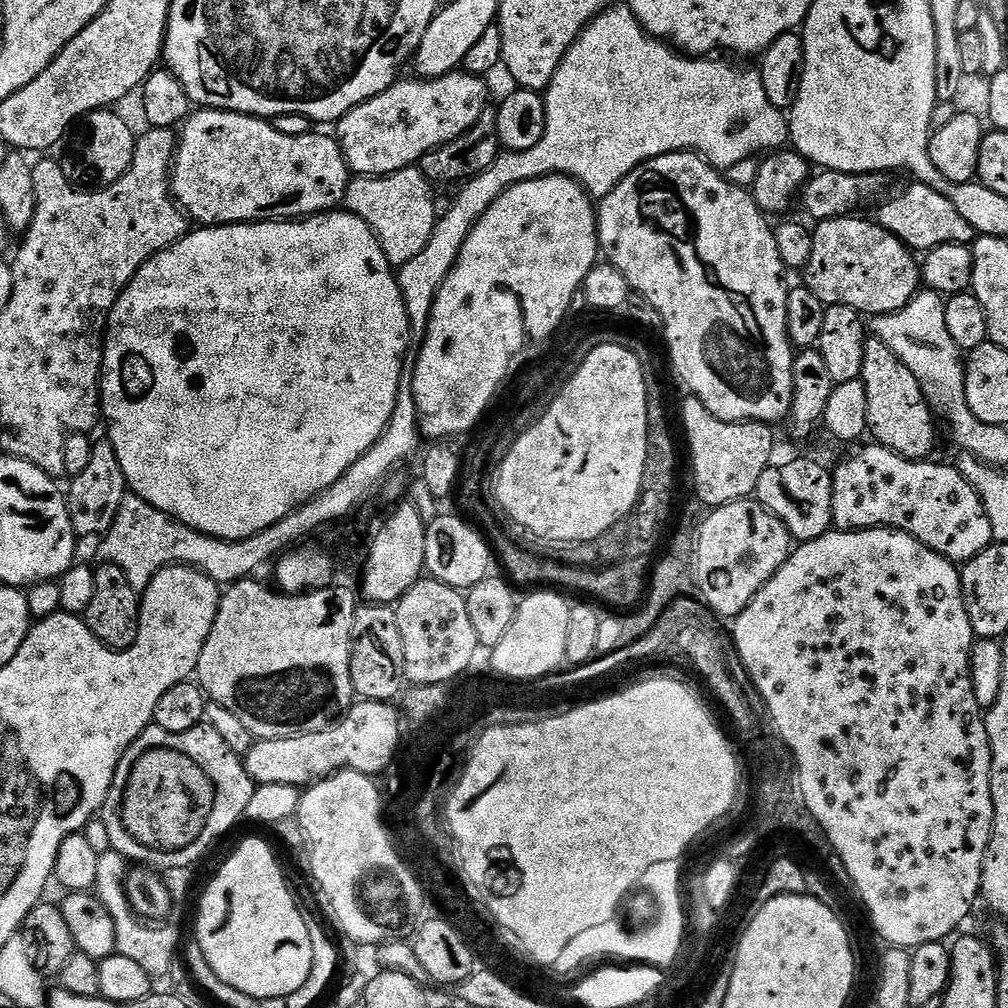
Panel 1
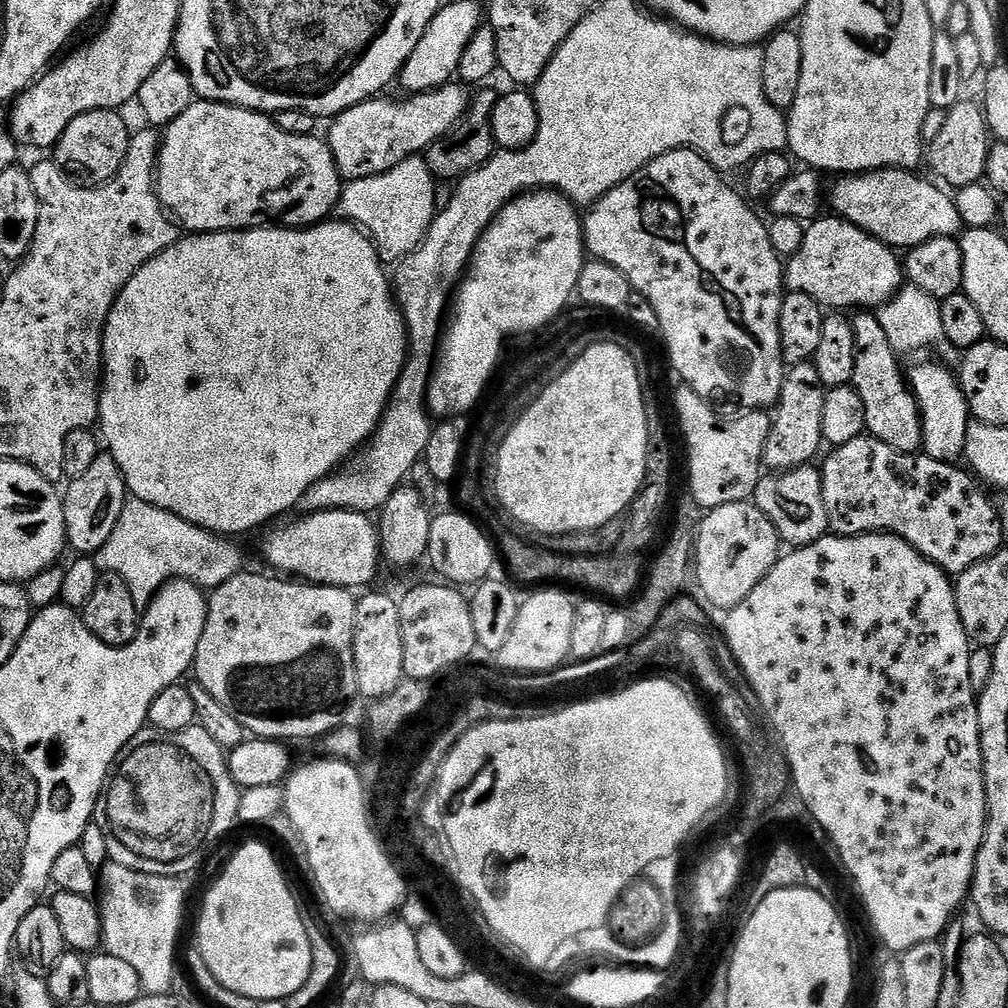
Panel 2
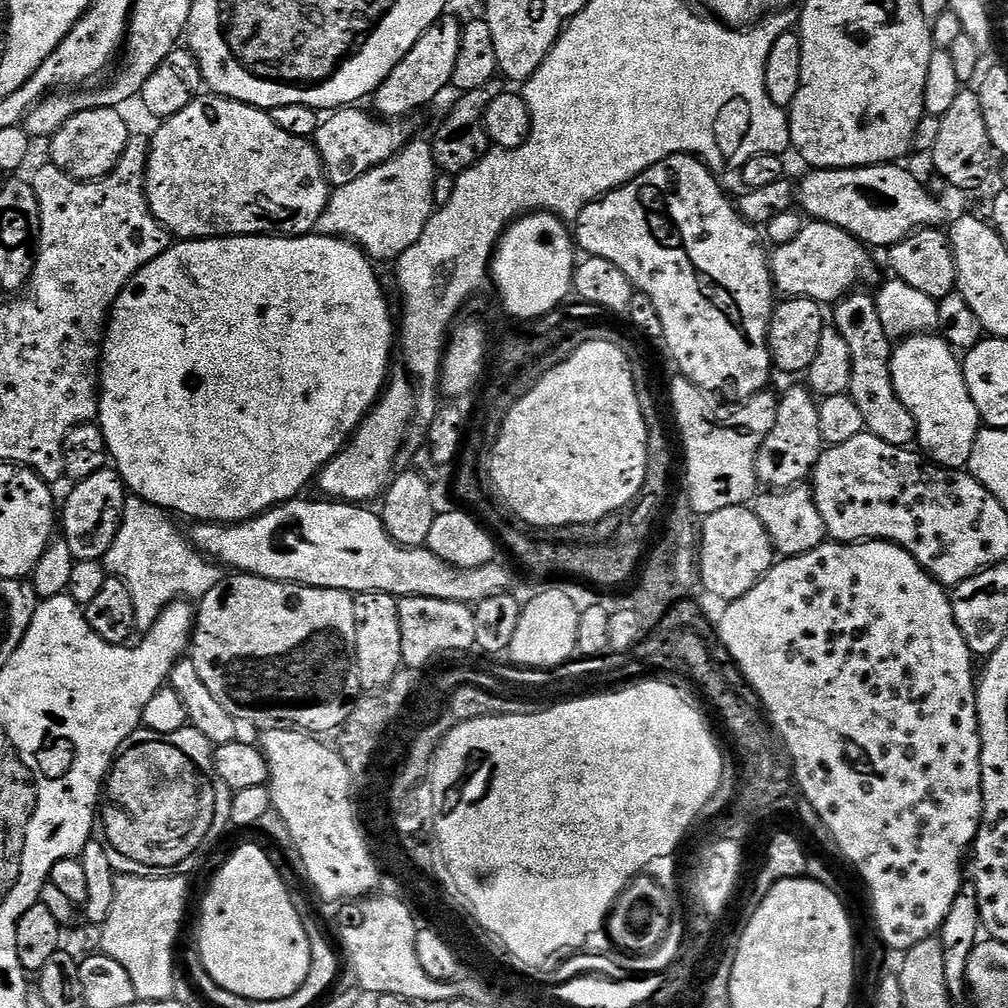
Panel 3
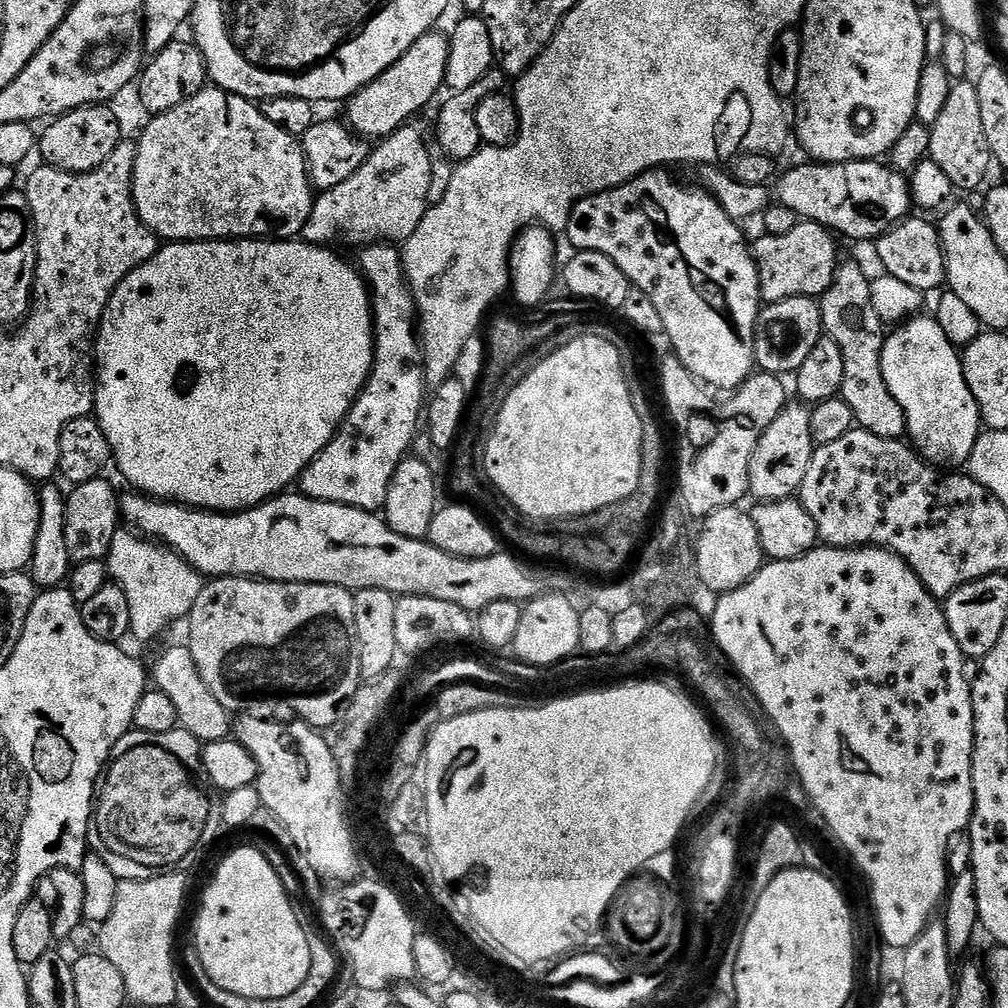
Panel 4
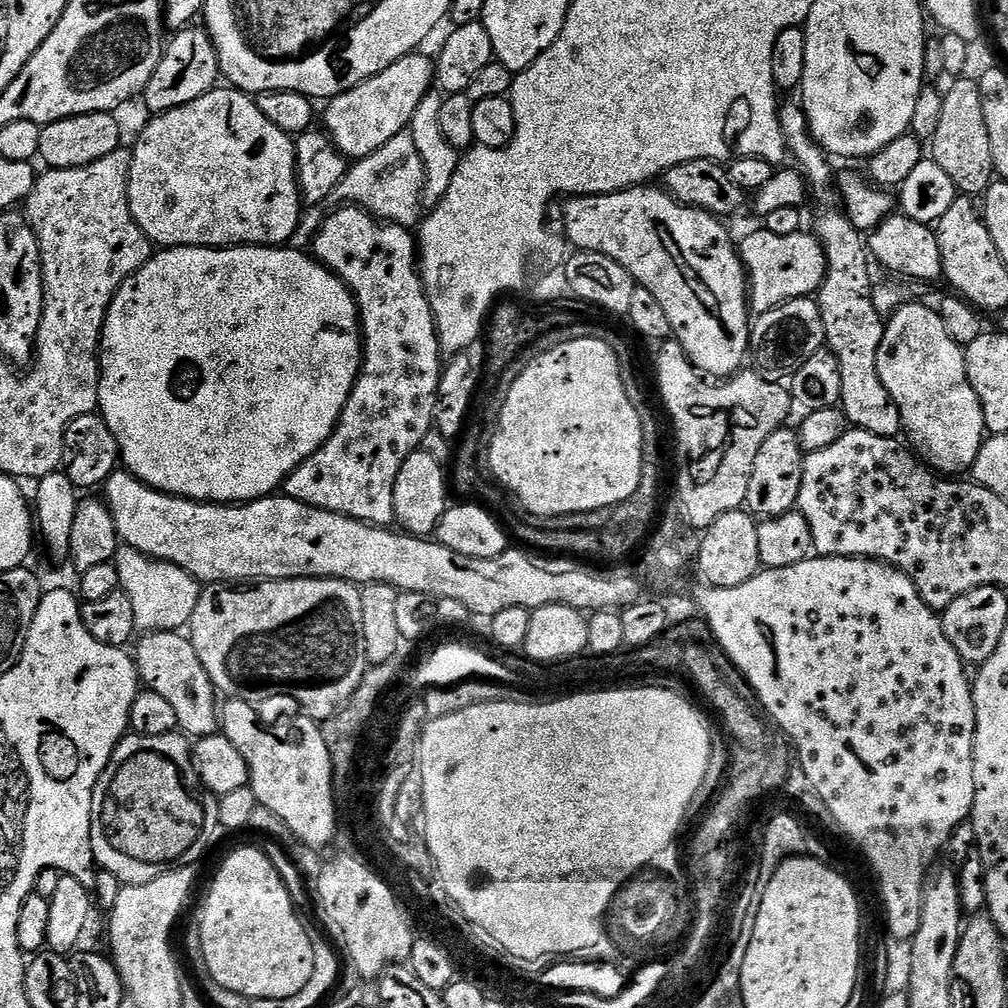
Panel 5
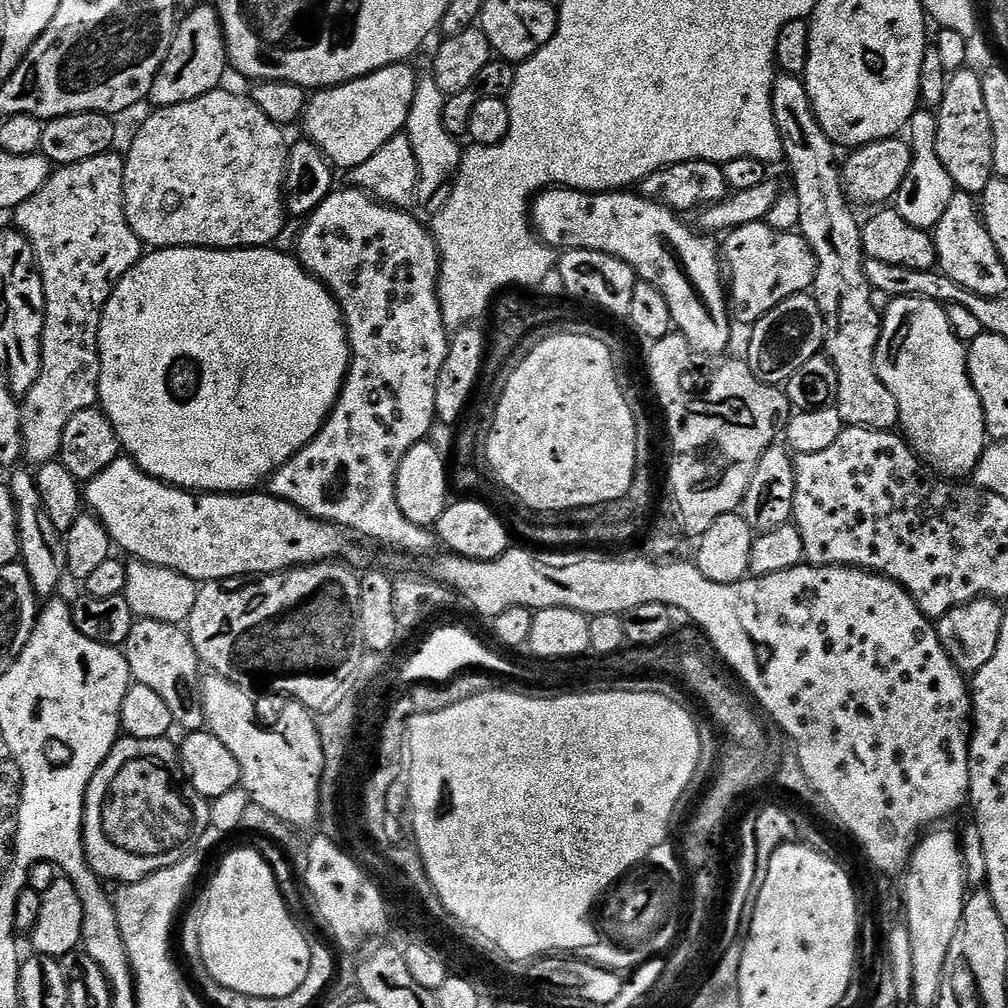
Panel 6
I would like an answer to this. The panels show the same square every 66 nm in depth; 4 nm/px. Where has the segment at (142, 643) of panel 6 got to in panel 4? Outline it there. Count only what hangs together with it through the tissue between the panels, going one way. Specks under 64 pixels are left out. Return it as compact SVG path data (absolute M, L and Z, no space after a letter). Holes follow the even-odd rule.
M186 646L172 648L161 658L160 665L156 668L156 676L154 672L154 688L174 702L180 718L179 727L194 734L194 738L198 738L201 745L222 742L233 735L233 713L228 712L226 706L222 706L222 702L214 698L214 694L210 694L210 686L202 682L202 674L198 674L198 666L194 666L194 658Z

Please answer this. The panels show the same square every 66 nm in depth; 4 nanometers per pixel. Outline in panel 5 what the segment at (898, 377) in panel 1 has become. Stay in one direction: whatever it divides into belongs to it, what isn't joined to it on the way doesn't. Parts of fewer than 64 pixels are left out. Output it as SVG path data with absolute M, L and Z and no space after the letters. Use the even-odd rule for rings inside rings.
M843 211L820 212L814 235L828 259L828 275L818 293L824 339L828 351L838 358L842 370L842 394L839 407L853 429L879 436L899 437L902 432L900 411L890 398L882 378L878 378L878 346L882 346L885 317L874 310L874 279L868 269L870 253L865 233L855 228Z

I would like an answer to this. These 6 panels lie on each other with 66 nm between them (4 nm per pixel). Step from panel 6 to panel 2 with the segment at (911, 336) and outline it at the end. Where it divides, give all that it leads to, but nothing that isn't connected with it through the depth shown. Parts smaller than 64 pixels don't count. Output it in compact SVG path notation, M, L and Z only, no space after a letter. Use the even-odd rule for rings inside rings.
M924 360L921 364L914 365L912 369L907 369L906 380L912 395L916 398L916 405L920 408L924 435L923 455L950 464L963 457L970 413L959 379L954 375L953 369L951 372L948 366L933 360Z

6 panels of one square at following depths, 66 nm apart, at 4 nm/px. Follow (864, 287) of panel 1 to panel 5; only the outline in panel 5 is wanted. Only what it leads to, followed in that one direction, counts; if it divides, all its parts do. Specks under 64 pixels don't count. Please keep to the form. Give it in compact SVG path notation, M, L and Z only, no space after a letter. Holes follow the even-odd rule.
M766 230L752 232L738 244L740 261L748 274L750 308L759 314L774 310L787 300L811 297L819 293L828 275L828 259L824 247L811 231L801 230L794 234L770 234Z

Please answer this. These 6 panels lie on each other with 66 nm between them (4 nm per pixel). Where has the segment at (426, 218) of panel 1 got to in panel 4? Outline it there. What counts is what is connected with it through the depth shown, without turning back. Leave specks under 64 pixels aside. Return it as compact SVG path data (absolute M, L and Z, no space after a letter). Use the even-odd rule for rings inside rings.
M409 122L399 128L394 135L387 137L380 149L373 151L357 172L346 182L334 186L334 190L321 192L315 197L312 217L306 222L302 239L305 244L331 245L331 240L349 240L355 246L382 244L385 242L403 242L410 238L422 218L428 213L430 198L430 178L432 177L433 153L428 153L428 144L424 136Z

